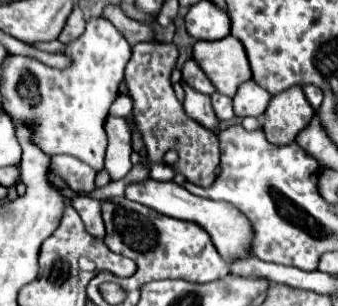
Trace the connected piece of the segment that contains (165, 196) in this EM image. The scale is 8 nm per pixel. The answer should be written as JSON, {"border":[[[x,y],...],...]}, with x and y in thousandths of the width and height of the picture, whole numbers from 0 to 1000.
{"border":[[[444,578],[426,585],[420,598],[373,605],[373,644],[385,657],[420,663],[420,670],[432,670],[432,676],[444,676],[467,696],[485,696],[497,709],[586,729],[627,775],[627,794],[639,801],[651,840],[675,859],[692,853],[692,846],[716,846],[716,840],[740,833],[740,820],[728,820],[728,807],[740,807],[740,729],[728,729],[728,709],[710,703],[710,690],[669,657],[598,650],[598,644],[580,644],[580,637],[556,631],[544,611],[521,605],[515,592],[485,592],[479,598],[479,592],[444,585]]]}

